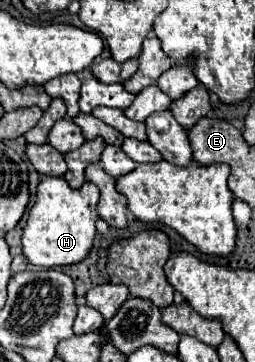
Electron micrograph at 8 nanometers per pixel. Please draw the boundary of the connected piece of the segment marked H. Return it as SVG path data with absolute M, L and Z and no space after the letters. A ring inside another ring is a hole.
M44 175L36 187L36 201L28 213L22 235L22 247L28 261L44 269L82 261L88 255L96 233L96 203L98 189L90 181L86 181L80 189L70 189L62 177Z

